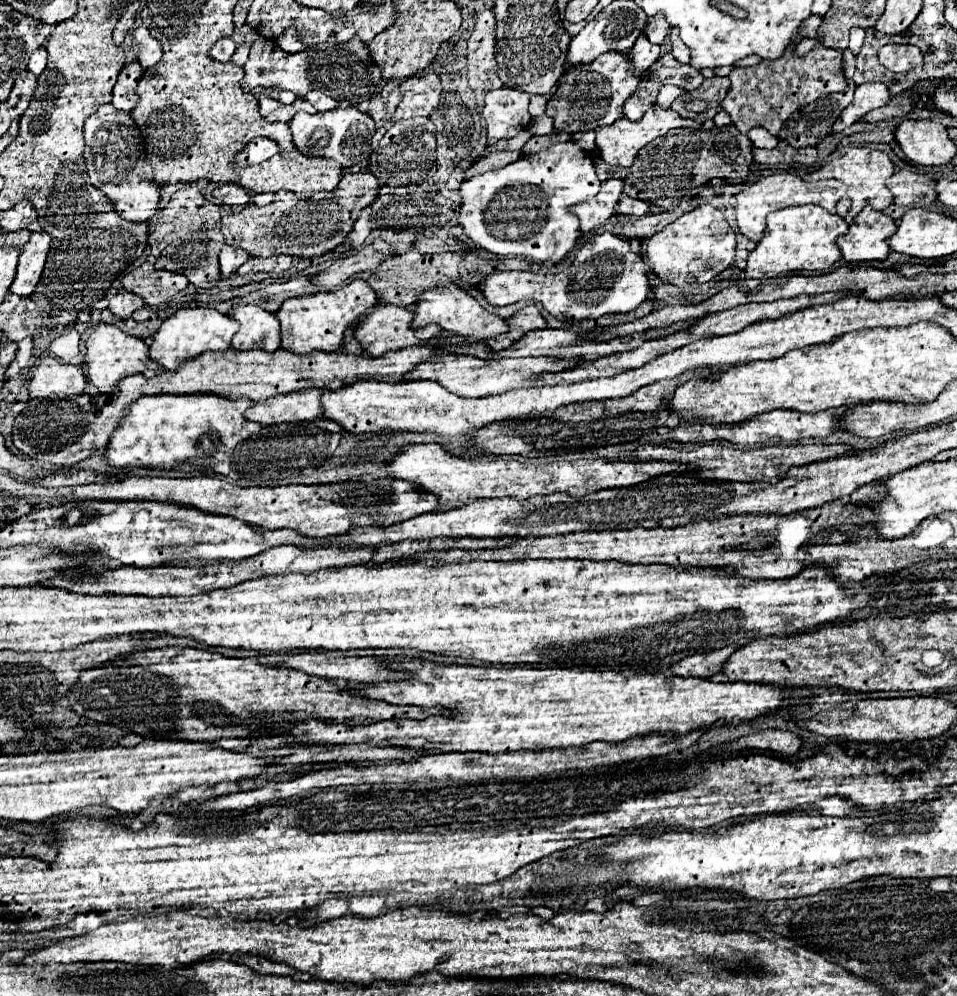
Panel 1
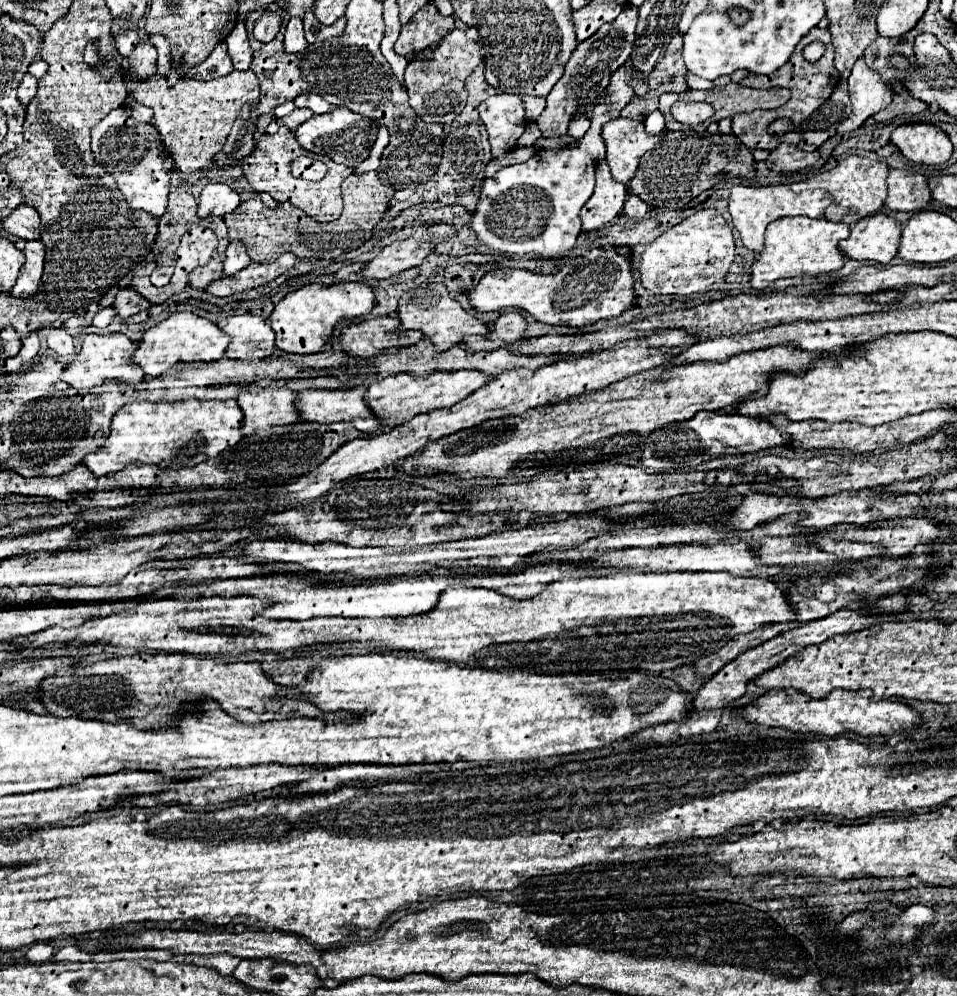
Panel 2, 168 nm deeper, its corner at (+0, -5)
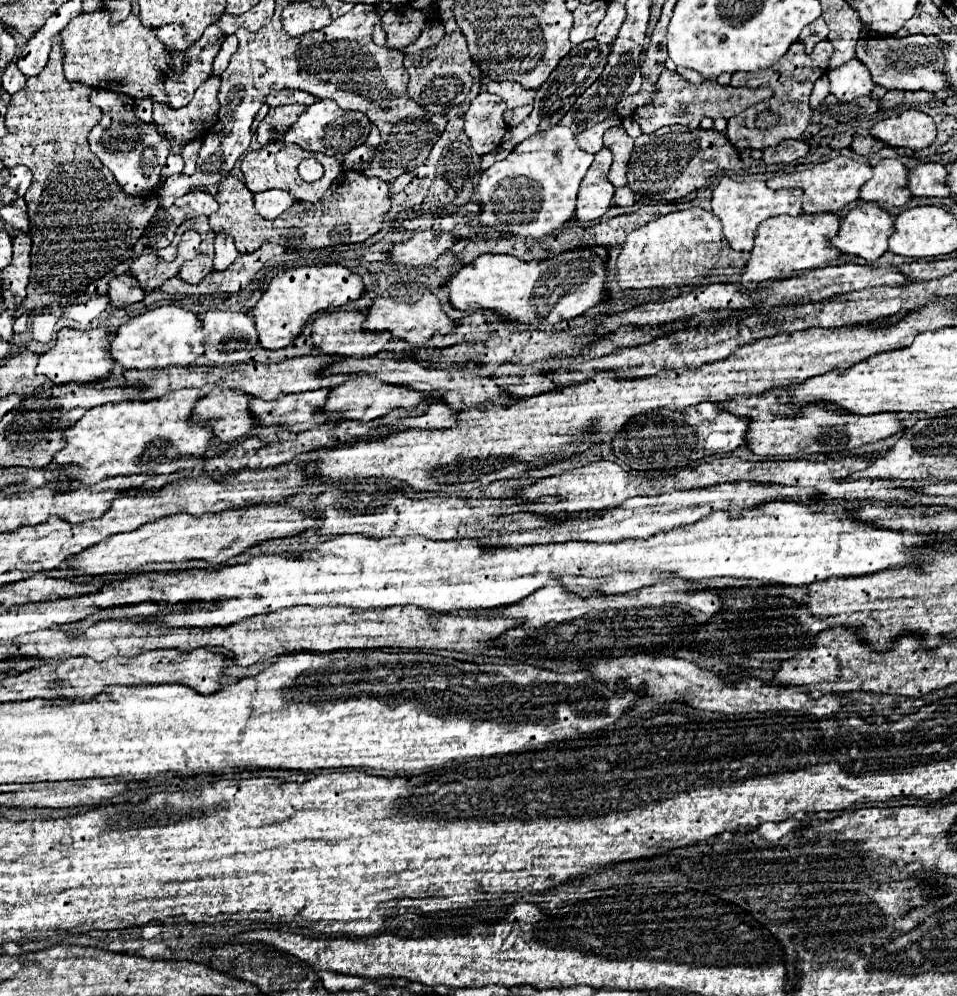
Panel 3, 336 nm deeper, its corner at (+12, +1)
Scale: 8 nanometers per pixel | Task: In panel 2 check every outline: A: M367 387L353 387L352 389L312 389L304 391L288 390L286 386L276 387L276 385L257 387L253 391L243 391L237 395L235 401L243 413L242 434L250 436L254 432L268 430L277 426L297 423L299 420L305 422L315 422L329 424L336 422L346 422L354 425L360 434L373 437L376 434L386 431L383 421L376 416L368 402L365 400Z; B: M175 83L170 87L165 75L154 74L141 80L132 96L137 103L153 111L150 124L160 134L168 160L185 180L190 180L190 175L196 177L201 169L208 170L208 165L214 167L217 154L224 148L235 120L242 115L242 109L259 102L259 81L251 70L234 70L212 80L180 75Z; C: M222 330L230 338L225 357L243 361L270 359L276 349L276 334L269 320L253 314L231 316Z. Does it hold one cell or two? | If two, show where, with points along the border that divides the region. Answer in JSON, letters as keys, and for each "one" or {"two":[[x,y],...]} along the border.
{"A":{"two":[[298,392],[295,406],[301,419]]},"B":"one","C":"one"}

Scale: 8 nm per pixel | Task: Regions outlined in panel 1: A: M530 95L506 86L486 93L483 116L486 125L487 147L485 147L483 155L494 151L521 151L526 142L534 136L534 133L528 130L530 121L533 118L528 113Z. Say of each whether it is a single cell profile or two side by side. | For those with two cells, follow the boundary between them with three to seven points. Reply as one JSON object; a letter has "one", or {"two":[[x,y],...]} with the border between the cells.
{"A":{"two":[[527,129],[522,129],[512,137],[501,138],[496,143],[487,145]]}}

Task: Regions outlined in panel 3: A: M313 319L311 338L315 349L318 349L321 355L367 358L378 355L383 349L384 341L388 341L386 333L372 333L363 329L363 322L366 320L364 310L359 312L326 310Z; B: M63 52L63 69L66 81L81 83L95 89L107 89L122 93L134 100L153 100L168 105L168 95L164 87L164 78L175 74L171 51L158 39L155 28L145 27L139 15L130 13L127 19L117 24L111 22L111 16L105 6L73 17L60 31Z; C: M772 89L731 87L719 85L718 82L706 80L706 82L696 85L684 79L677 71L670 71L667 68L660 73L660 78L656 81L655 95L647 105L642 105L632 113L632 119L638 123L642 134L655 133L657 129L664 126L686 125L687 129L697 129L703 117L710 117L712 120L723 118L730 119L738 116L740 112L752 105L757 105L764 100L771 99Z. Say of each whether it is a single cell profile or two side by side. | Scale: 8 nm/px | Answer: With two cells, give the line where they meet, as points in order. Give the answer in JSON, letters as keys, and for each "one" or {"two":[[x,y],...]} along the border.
{"A":"one","B":"one","C":"one"}

